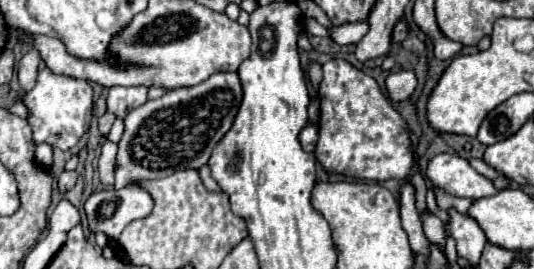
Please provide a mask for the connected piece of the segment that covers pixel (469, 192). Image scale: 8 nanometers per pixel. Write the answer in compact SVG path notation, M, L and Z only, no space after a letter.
M438 154L428 162L426 178L432 182L432 186L444 188L446 192L460 196L460 198L482 198L492 196L498 190L490 180L484 176L478 176L468 160L460 158L458 154Z

